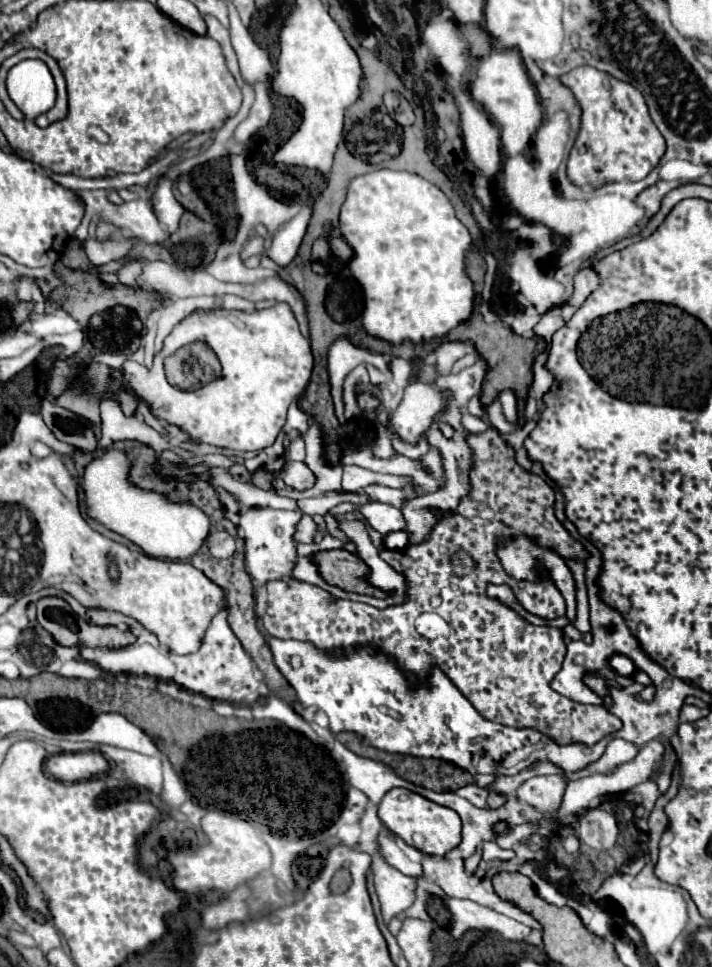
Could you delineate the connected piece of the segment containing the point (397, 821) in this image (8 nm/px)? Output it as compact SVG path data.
M396 787L382 797L378 815L392 833L396 833L408 845L412 845L428 855L446 855L450 849L458 847L462 841L462 823L460 823L460 815L456 815L456 811L452 811L448 807L440 807L438 803L434 803L414 791L408 791L404 787Z

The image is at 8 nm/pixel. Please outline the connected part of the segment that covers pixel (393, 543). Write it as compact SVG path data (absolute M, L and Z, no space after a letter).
M394 531L388 533L384 539L386 549L404 549L410 545L410 533L408 531Z

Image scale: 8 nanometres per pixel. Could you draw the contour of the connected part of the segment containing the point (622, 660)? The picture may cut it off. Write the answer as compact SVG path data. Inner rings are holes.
M612 655L610 665L612 665L612 669L614 669L616 673L620 673L620 675L624 675L624 677L628 677L628 675L632 675L632 673L636 671L632 659L628 659L626 655Z

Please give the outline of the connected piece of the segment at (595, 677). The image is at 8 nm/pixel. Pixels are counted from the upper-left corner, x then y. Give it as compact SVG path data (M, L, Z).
M588 673L586 675L586 685L600 697L606 697L608 695L608 687L604 683L604 679L598 675L598 673Z

